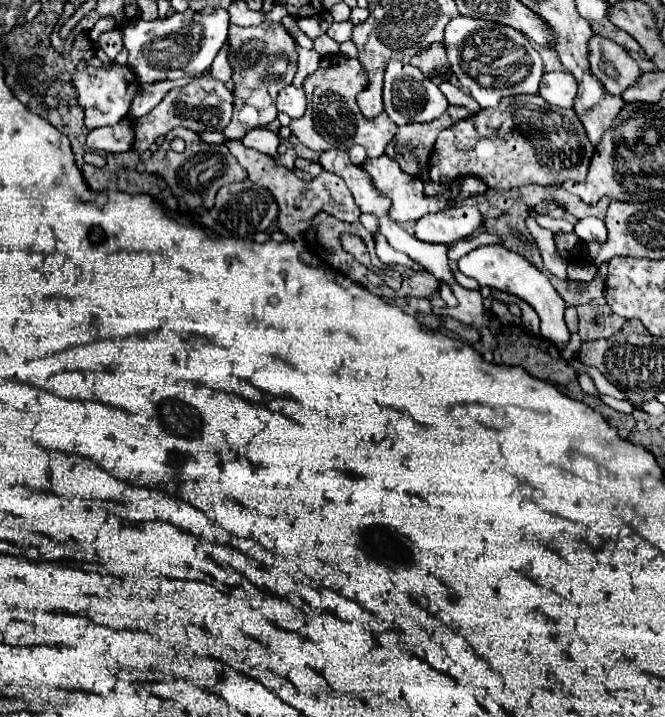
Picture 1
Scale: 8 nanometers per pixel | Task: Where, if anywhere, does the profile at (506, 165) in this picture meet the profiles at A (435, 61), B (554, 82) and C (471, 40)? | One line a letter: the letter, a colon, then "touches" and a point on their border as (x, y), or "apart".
A: apart
B: touches (561, 107)
C: touches (501, 102)

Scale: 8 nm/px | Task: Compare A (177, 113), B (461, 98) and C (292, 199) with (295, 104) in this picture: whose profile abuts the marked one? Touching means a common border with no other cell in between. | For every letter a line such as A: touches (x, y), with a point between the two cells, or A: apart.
A: apart
B: apart
C: apart

